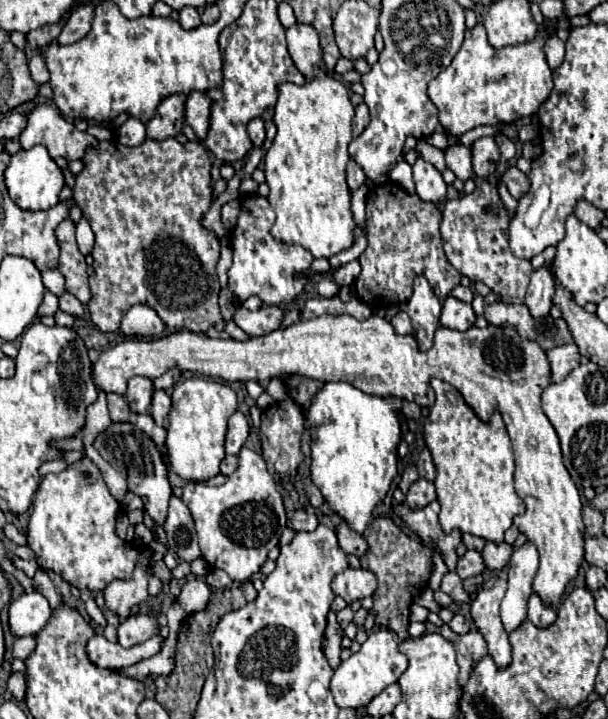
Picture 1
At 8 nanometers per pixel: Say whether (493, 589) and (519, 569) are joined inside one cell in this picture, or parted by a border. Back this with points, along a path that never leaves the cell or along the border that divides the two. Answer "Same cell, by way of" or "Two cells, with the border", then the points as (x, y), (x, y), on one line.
Two cells, with the border (505, 577), (507, 579), (507, 590), (504, 599), (500, 604), (500, 618), (502, 624), (504, 625), (504, 630), (506, 630), (507, 633), (509, 633)

